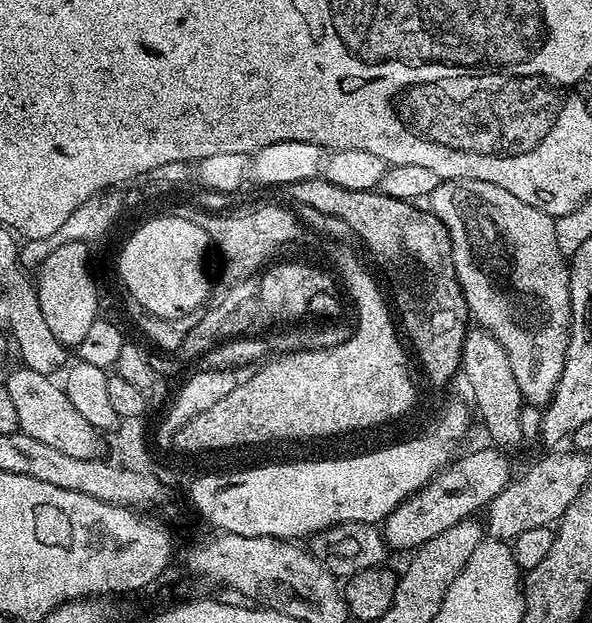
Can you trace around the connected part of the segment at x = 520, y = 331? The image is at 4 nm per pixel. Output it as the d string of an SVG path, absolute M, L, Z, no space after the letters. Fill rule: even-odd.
M469 178L441 180L430 196L430 209L448 229L452 263L469 315L479 329L490 331L494 340L498 340L498 344L506 350L510 369L514 371L514 380L518 380L525 403L541 408L547 406L562 376L568 331L572 328L570 266L559 251L555 221L546 212L530 208L530 204L518 200L518 196L506 192L506 188L498 188L498 184L490 184L486 180Z

